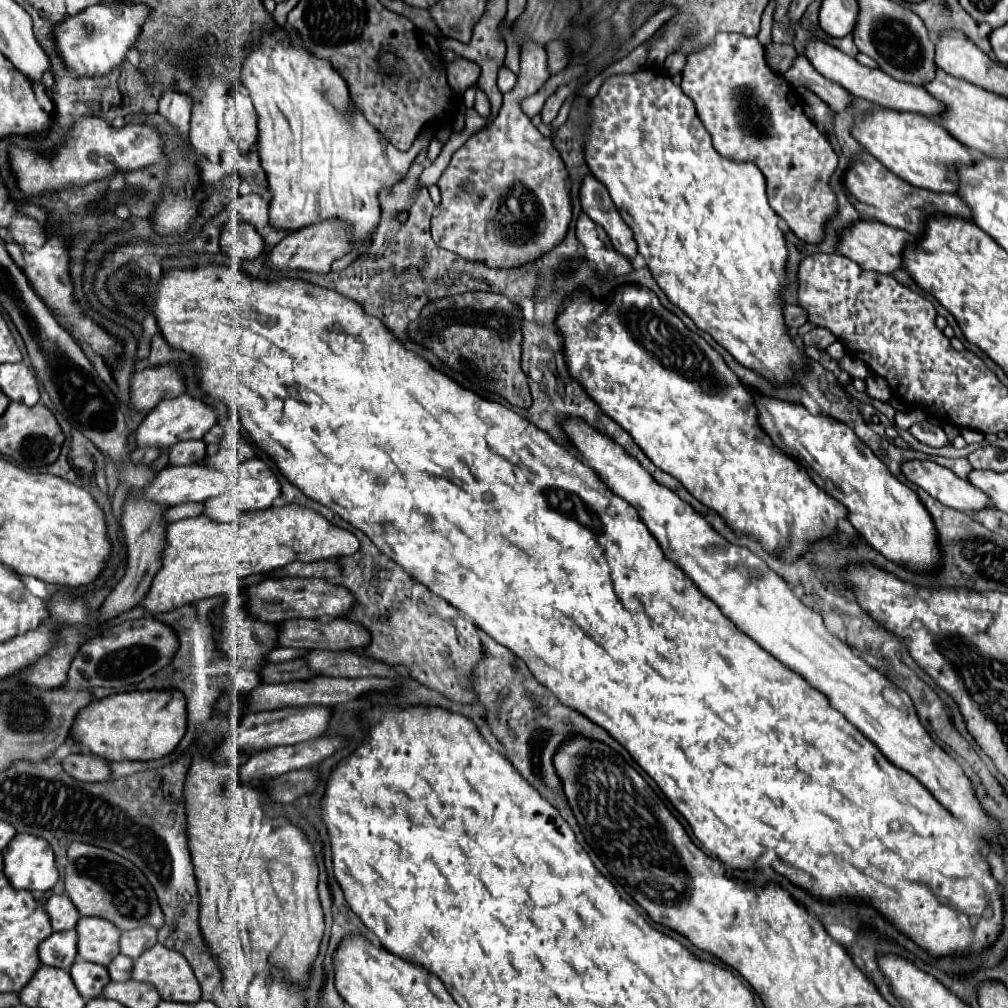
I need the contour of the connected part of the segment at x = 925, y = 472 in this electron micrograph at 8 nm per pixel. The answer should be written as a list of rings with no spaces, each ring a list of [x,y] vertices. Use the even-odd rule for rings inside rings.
[[[904,461],[902,473],[914,485],[922,487],[928,495],[938,499],[942,505],[948,505],[958,511],[976,511],[990,505],[990,499],[966,479],[956,477],[950,469],[934,461]]]

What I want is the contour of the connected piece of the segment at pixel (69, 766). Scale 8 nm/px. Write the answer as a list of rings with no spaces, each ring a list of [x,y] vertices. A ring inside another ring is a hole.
[[[70,753],[64,757],[62,767],[68,775],[78,781],[108,781],[110,769],[108,763],[90,753]]]

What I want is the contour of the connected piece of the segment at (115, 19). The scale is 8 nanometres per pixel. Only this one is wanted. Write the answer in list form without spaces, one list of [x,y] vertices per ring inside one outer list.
[[[108,1],[86,7],[76,15],[68,15],[64,21],[52,29],[52,39],[56,43],[58,55],[68,69],[74,69],[76,63],[82,63],[88,77],[102,77],[118,69],[126,61],[126,53],[134,47],[140,37],[142,25],[148,19],[150,11],[146,3],[126,3],[126,1]]]

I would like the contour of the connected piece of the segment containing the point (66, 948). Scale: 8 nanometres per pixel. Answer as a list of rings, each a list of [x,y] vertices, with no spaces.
[[[58,931],[40,943],[40,961],[50,967],[70,969],[76,961],[76,931]]]

